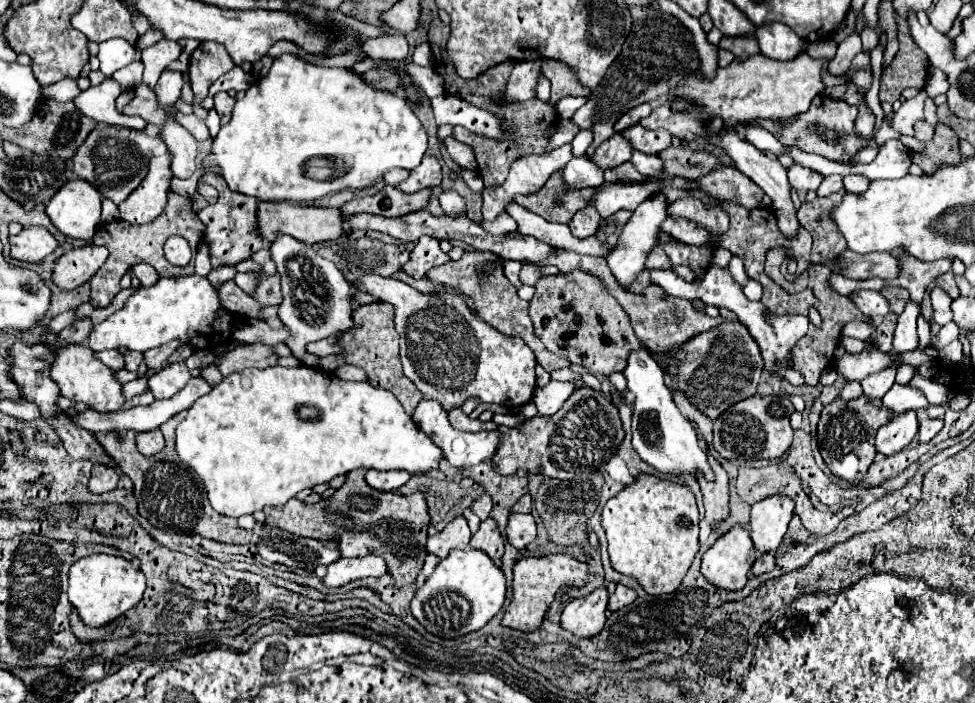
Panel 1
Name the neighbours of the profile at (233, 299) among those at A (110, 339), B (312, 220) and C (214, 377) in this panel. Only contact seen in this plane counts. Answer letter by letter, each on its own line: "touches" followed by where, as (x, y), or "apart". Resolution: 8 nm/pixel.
A: touches (223, 305)
B: apart
C: apart

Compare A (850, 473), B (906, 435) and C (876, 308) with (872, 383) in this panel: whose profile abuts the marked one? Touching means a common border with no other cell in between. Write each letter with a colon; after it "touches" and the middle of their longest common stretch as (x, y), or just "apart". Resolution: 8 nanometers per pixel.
A: touches (870, 398)
B: apart
C: apart

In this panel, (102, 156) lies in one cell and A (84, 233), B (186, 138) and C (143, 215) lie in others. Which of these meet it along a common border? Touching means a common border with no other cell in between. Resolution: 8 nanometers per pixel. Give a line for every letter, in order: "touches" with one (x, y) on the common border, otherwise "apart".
A: touches (91, 186)
B: touches (164, 143)
C: touches (144, 176)

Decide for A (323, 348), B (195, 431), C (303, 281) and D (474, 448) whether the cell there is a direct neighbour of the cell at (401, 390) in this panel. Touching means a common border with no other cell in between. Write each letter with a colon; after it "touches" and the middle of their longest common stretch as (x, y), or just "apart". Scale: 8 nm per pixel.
A: touches (335, 354)
B: touches (393, 394)
C: touches (352, 324)
D: touches (415, 407)

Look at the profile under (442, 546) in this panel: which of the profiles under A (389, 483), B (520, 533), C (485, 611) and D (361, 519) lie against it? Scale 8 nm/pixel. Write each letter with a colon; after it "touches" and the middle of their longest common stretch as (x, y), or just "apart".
A: apart
B: apart
C: touches (454, 549)
D: touches (425, 546)

